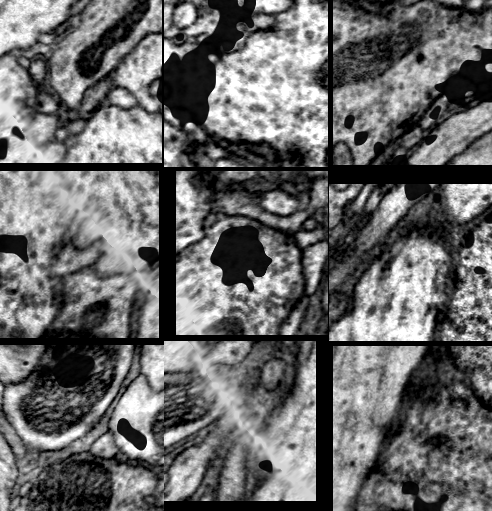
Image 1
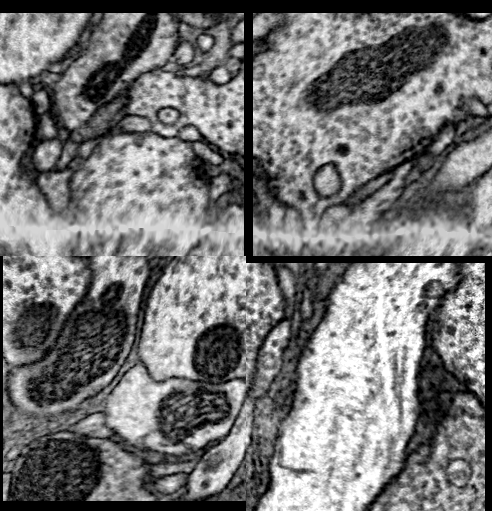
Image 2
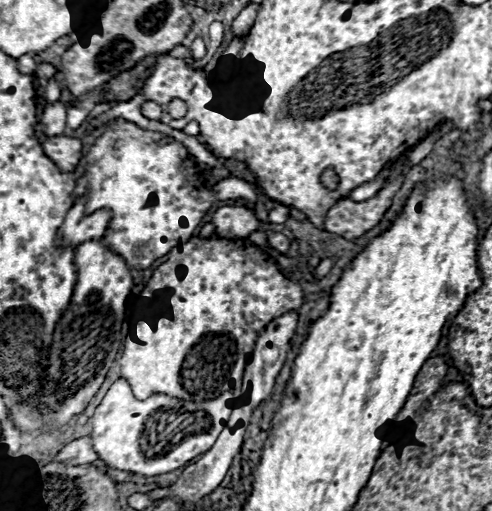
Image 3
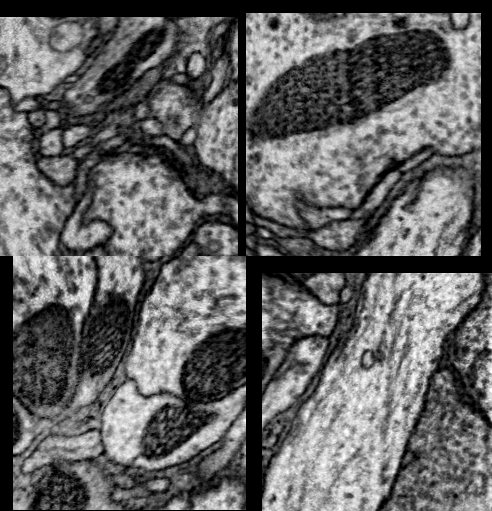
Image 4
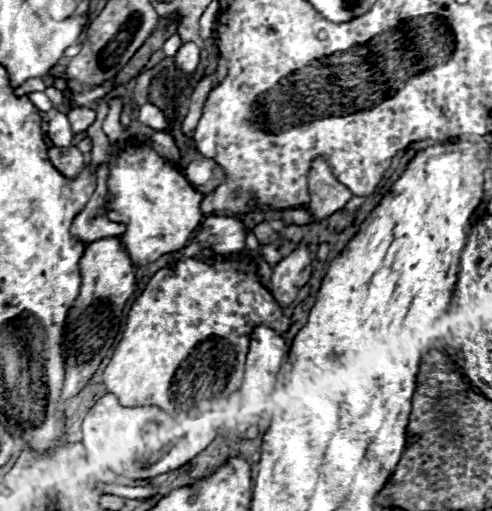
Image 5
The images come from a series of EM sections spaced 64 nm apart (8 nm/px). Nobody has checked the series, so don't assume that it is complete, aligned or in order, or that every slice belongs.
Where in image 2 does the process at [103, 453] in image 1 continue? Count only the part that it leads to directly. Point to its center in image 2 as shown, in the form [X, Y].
[93, 427]

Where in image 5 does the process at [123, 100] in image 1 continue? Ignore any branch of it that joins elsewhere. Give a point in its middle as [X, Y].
[150, 117]

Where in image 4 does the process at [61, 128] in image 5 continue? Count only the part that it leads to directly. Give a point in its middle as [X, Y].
[52, 143]

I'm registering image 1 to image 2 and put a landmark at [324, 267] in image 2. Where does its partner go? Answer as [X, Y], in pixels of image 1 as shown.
[338, 263]

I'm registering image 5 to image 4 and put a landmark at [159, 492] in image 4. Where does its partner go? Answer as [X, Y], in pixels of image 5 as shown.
[157, 497]

